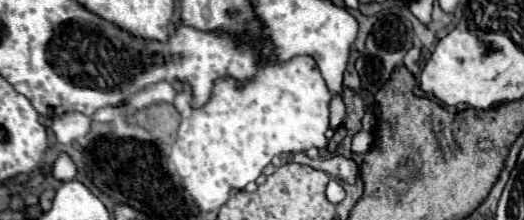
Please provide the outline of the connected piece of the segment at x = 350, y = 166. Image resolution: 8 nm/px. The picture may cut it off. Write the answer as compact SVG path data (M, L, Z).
M293 154L291 156L293 162L299 162L299 164L307 164L315 170L323 170L327 172L329 176L337 178L337 180L343 180L347 184L355 184L357 176L359 176L359 166L355 160L347 160L343 156L331 156L331 158L319 158L319 160L311 160L307 158L305 154Z

